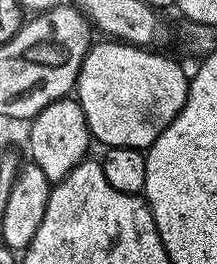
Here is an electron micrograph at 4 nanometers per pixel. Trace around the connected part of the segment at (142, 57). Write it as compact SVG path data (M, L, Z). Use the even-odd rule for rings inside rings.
M116 41L94 42L85 55L83 65L79 69L79 77L75 88L75 98L80 103L87 117L89 134L94 140L110 147L139 147L148 149L175 121L175 117L183 109L189 92L190 76L173 59L165 55L156 55L156 50L135 47L131 43Z

